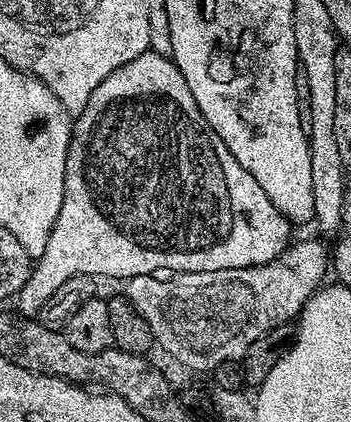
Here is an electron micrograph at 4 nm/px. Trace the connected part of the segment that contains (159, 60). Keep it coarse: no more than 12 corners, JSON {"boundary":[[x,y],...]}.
{"boundary":[[152,49],[72,120],[19,292],[258,267],[291,224]]}

